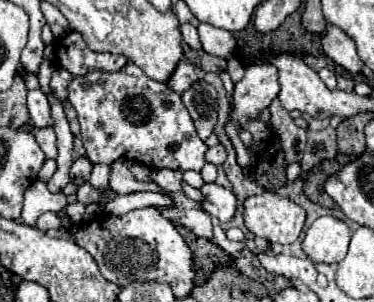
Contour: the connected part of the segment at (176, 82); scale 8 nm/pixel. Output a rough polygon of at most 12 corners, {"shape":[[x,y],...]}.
{"shape":[[182,60],[168,80],[174,92],[182,94],[198,82],[196,68]]}

